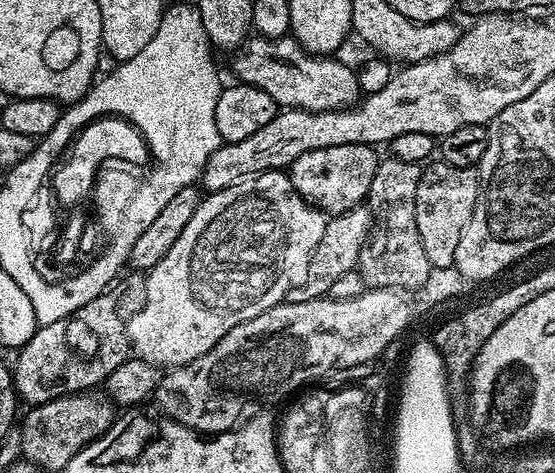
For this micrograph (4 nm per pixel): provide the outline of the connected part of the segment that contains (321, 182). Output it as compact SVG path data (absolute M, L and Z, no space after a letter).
M341 145L320 147L316 151L304 151L288 166L290 181L296 191L315 209L327 215L337 215L363 204L370 196L372 175L376 175L379 154L368 145Z

